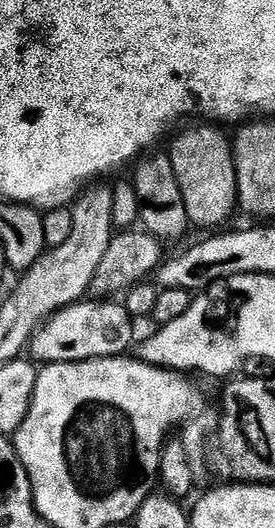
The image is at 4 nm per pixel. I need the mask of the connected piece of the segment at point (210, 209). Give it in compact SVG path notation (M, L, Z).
M206 122L195 123L195 128L186 128L174 140L174 145L168 148L172 166L176 170L176 182L180 182L180 194L184 194L184 210L188 210L188 218L196 229L218 230L230 220L230 215L238 208L238 187L236 186L236 166L234 165L234 150L231 137L225 136L223 129L211 126Z

